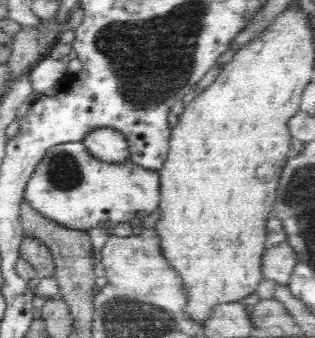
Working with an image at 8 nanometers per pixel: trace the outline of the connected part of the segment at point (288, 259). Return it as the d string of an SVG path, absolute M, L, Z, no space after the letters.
M288 242L267 248L262 256L263 279L274 281L277 285L288 286L296 263L297 256Z

